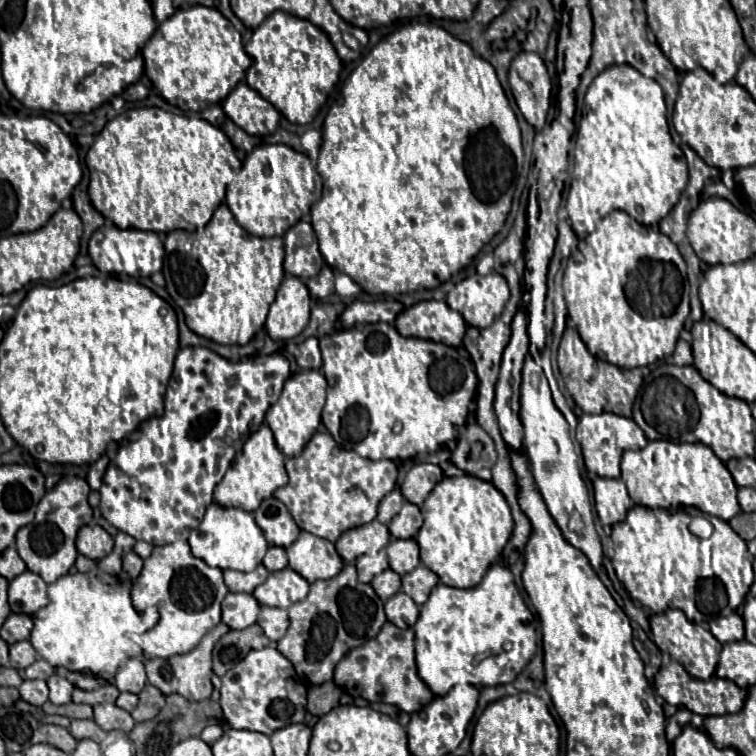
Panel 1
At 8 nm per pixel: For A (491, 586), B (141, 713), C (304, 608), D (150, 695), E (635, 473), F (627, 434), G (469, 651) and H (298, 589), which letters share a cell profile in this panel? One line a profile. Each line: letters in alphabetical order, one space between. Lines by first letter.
A G
B D
C
E
F
H

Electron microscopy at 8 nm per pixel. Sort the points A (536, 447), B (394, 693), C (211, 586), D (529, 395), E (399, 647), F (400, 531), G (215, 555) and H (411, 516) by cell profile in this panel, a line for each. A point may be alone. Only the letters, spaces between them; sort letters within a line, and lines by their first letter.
A D
B E
C
F H
G

